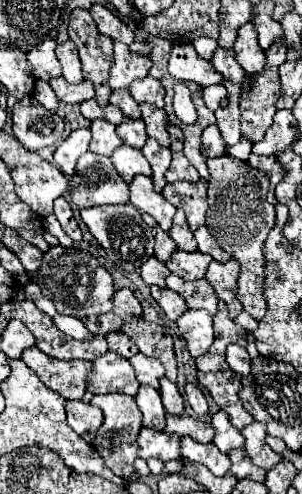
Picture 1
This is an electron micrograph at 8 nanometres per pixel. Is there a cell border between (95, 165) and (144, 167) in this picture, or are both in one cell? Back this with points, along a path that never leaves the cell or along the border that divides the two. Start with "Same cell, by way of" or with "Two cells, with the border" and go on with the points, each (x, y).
Two cells, with the border (111, 157), (112, 164), (114, 164), (116, 172), (120, 174), (124, 182), (127, 182), (129, 184)

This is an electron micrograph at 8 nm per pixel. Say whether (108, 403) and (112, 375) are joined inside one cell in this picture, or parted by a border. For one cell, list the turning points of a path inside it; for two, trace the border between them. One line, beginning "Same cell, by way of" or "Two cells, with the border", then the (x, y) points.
Two cells, with the border (94, 395), (118, 393), (135, 397)

